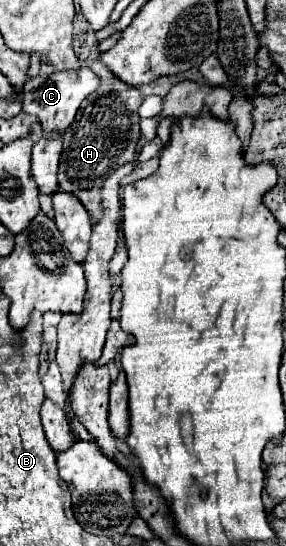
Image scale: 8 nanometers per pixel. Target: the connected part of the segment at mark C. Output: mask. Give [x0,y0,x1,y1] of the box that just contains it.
[21,66,99,138]

